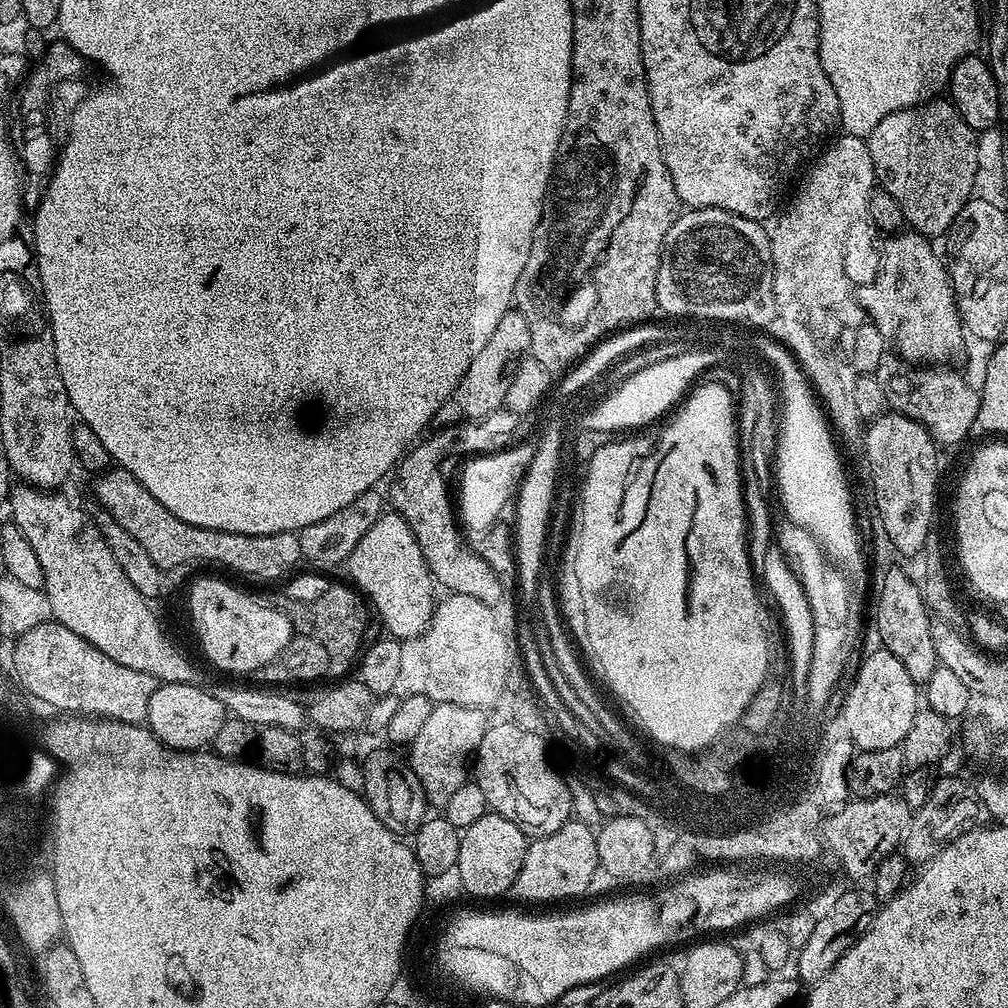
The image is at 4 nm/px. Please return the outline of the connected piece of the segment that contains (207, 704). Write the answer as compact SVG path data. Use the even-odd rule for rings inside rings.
M161 683L150 694L150 706L146 727L148 731L160 739L166 748L174 748L177 752L194 752L204 750L211 745L218 726L226 718L222 702L214 698L207 687L199 688L199 683L193 684L163 684Z

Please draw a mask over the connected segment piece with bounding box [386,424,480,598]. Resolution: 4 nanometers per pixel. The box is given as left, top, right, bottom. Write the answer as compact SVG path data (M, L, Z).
M458 424L441 427L436 430L440 432L434 433L429 440L421 439L409 448L391 477L392 489L386 492L386 496L394 511L407 522L418 538L418 546L432 571L433 581L439 587L441 584L448 588L444 590L449 593L474 598L474 594L480 594L480 586L474 586L474 550L466 543L458 527L454 500L448 497L448 484L440 469L440 463L450 458L450 448L454 446L454 430L458 430Z

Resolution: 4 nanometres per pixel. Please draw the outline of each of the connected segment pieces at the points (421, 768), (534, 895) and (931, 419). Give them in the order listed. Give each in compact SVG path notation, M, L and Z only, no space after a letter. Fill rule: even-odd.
M438 704L430 710L418 738L410 745L410 765L425 792L427 803L436 810L443 810L446 802L457 792L470 776L470 761L475 757L478 746L490 726L489 713L483 708Z
M570 818L554 834L535 837L522 858L522 870L514 878L511 895L520 900L568 900L580 896L592 884L600 868L596 832L577 818Z
M885 354L874 373L878 385L882 386L887 407L891 411L909 416L911 420L917 420L940 446L947 446L951 440L960 440L960 436L963 436L966 441L969 439L974 426L974 418L978 418L978 406L980 405L979 391L973 385L971 388L954 369L948 367L952 366L917 366L899 354L893 354L893 356Z

